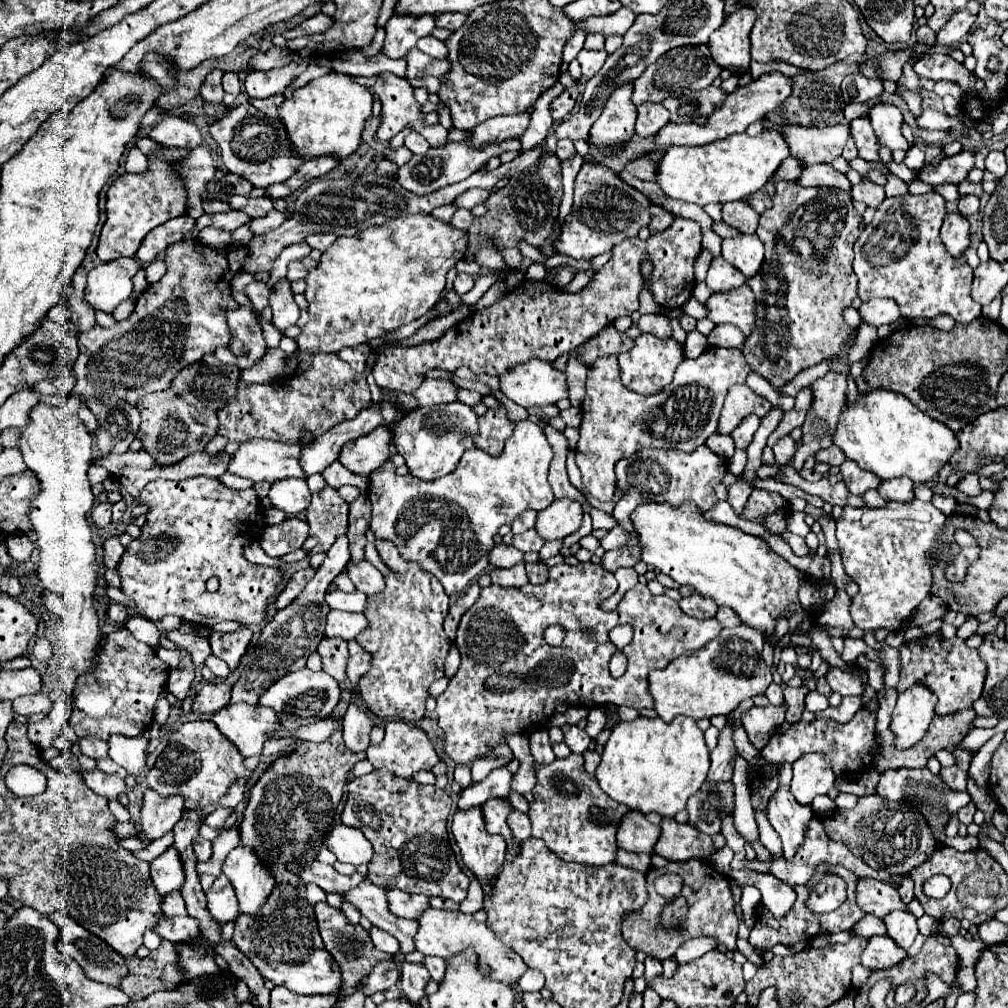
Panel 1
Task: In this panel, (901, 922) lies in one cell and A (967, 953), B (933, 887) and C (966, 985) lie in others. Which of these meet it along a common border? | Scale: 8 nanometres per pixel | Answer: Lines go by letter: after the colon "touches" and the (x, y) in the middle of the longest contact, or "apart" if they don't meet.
A: apart
B: apart
C: apart

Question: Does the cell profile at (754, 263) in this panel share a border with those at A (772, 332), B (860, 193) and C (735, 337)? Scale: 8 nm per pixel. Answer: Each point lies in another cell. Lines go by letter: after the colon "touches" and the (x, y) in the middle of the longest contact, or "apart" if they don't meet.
A: touches (763, 255)
B: apart
C: apart

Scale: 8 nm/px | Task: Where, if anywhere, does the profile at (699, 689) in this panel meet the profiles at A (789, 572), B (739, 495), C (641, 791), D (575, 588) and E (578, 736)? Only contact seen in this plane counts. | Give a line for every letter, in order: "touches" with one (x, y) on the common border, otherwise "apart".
A: touches (754, 628)
B: apart
C: touches (676, 717)
D: touches (671, 662)
E: apart

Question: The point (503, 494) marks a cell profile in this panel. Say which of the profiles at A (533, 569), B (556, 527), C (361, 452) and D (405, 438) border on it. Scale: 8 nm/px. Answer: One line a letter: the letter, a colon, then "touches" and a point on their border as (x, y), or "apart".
A: apart
B: touches (547, 506)
C: touches (379, 466)
D: touches (445, 474)

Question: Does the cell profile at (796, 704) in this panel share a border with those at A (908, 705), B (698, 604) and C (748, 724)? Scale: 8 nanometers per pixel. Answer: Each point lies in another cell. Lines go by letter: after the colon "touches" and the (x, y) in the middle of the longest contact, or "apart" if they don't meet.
A: apart
B: apart
C: touches (785, 712)

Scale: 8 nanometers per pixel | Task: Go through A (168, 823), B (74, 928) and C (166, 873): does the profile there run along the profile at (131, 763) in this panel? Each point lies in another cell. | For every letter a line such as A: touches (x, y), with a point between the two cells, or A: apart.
A: apart
B: apart
C: apart

